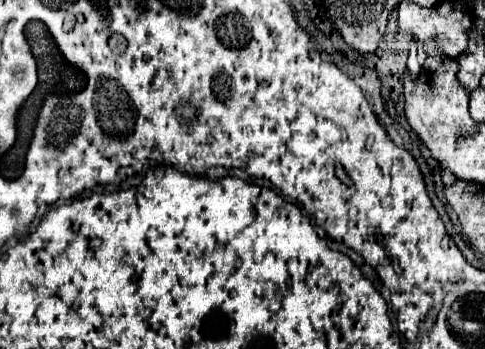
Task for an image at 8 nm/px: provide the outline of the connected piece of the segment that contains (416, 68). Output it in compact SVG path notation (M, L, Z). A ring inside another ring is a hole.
M414 39L410 43L410 55L407 59L408 71L412 71L412 77L416 77L420 73L420 63L418 63L418 57L416 57L416 47L418 47L417 42Z

